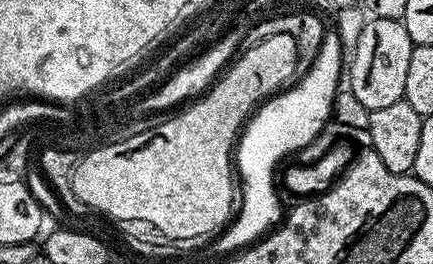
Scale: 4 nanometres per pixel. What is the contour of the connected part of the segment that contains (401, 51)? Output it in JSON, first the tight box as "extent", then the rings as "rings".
{"extent":[348,16,414,112],"rings":[[[379,16],[367,19],[360,38],[357,39],[356,52],[348,64],[348,87],[370,112],[392,106],[392,102],[403,99],[404,82],[408,78],[408,61],[412,59],[414,46],[401,20]]]}

